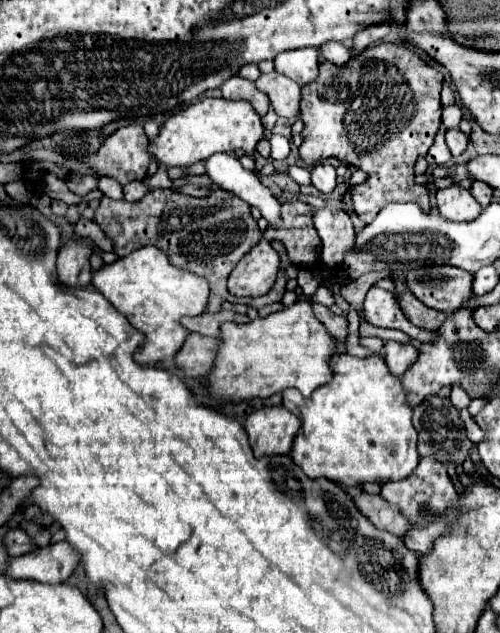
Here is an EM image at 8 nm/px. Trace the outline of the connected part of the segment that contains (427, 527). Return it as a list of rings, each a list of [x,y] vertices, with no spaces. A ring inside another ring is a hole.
[[[425,457],[419,461],[415,473],[403,481],[387,481],[381,485],[381,497],[397,507],[403,517],[407,517],[407,521],[411,523],[411,529],[403,535],[405,547],[425,555],[433,549],[433,541],[437,537],[443,537],[451,531],[451,527],[455,525],[455,521],[461,517],[461,509],[459,509],[459,495],[455,491],[455,485],[451,481],[451,477],[447,475],[445,465],[441,465],[439,461]]]

